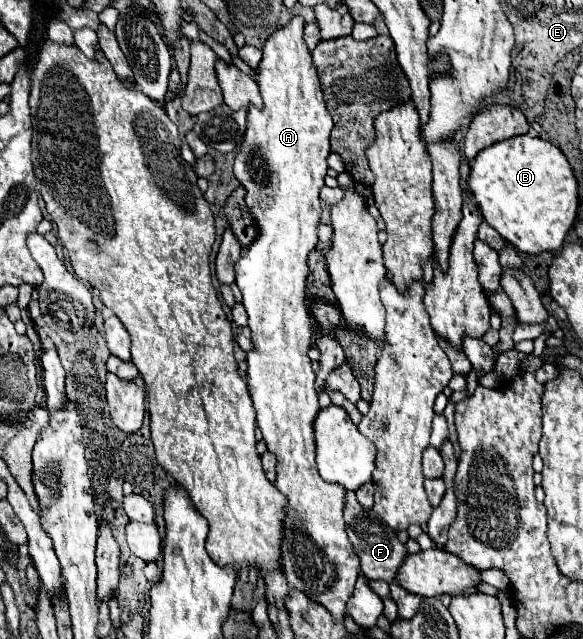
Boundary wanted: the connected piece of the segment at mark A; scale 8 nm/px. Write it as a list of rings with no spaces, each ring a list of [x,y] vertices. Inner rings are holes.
[[[292,16],[290,22],[282,28],[278,28],[274,34],[270,34],[266,40],[264,40],[264,46],[262,46],[262,60],[258,64],[258,86],[260,86],[260,94],[262,94],[262,100],[264,100],[264,106],[262,108],[254,108],[250,106],[248,108],[248,128],[246,128],[246,134],[244,134],[244,140],[238,144],[238,152],[236,152],[236,160],[234,160],[234,176],[238,178],[238,182],[242,184],[242,188],[246,190],[246,204],[248,208],[252,210],[252,216],[258,224],[258,238],[252,242],[252,246],[248,250],[242,250],[242,256],[236,264],[236,284],[244,296],[244,308],[250,316],[250,322],[248,322],[248,328],[252,330],[252,342],[254,342],[254,350],[248,352],[248,388],[250,388],[250,398],[252,398],[252,404],[254,404],[254,410],[256,410],[256,426],[262,430],[262,436],[264,436],[264,442],[266,442],[266,448],[276,456],[276,472],[278,472],[278,478],[274,482],[274,486],[286,496],[288,504],[286,504],[286,518],[284,518],[284,538],[282,538],[282,572],[286,574],[286,580],[288,580],[288,586],[304,592],[310,600],[322,604],[336,622],[342,622],[344,614],[346,614],[346,602],[348,598],[352,596],[354,592],[354,582],[360,574],[360,560],[358,556],[354,554],[350,542],[348,542],[348,536],[346,536],[346,526],[344,526],[344,516],[342,516],[342,510],[344,510],[344,494],[346,490],[340,486],[340,484],[330,484],[326,480],[320,478],[318,474],[318,468],[316,468],[316,460],[314,460],[314,450],[316,450],[316,442],[314,442],[314,418],[320,410],[318,406],[318,392],[314,390],[314,370],[312,370],[312,360],[306,356],[308,348],[312,346],[310,340],[312,340],[312,332],[310,332],[310,326],[312,326],[312,320],[310,320],[310,314],[308,314],[308,308],[304,304],[304,290],[306,290],[306,276],[308,276],[308,266],[306,266],[306,258],[310,254],[310,250],[316,248],[318,244],[318,234],[316,234],[316,226],[320,222],[320,188],[324,186],[324,176],[326,176],[326,158],[330,154],[330,132],[334,128],[334,122],[332,122],[332,116],[330,112],[326,110],[326,104],[324,104],[324,98],[322,98],[322,92],[320,92],[320,80],[318,80],[318,72],[312,64],[312,54],[310,50],[306,48],[306,42],[304,42],[304,18],[302,16]]]

